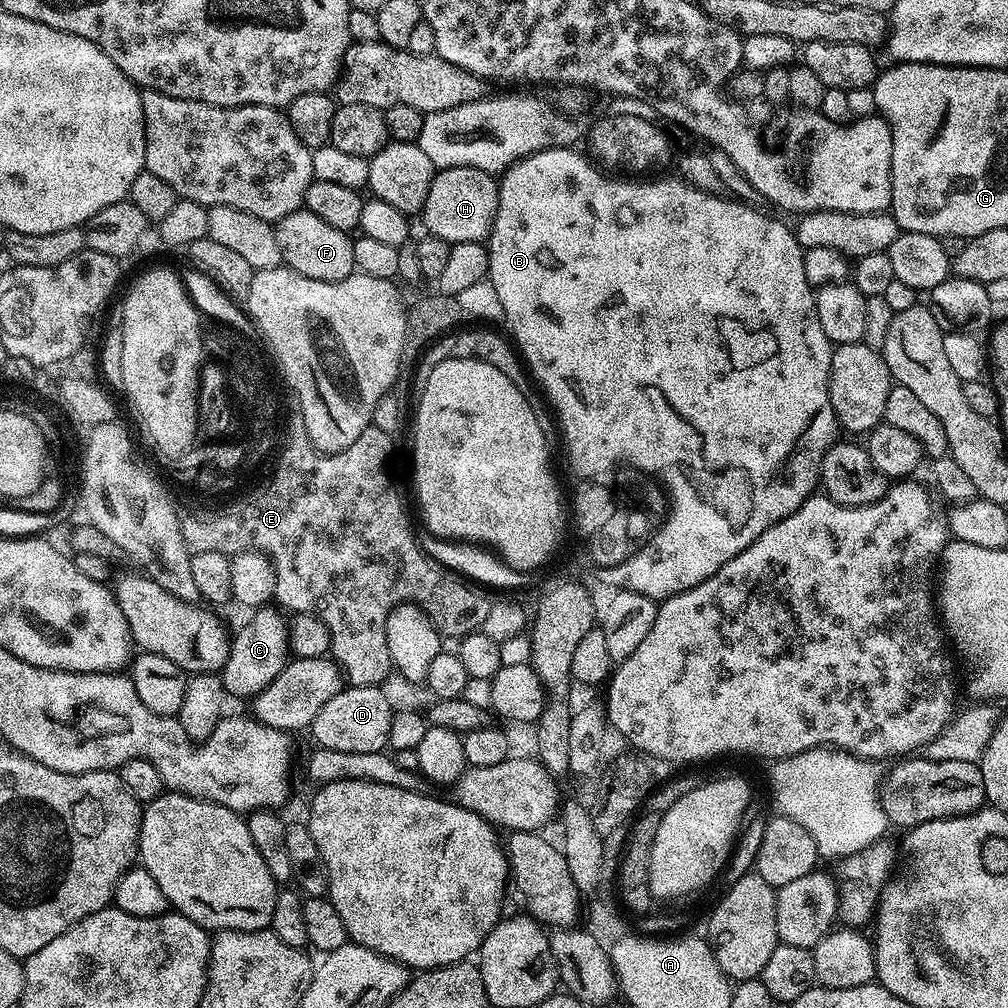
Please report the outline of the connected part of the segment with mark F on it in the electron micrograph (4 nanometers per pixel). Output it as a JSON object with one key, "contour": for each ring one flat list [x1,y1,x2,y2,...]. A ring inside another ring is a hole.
{"contour":[[302,207,294,214,286,214,286,218,275,221,274,227,281,261,298,274,306,274,306,278,314,278,318,282,338,282,356,271,353,237,330,226,330,222,322,222,322,218,307,208]]}

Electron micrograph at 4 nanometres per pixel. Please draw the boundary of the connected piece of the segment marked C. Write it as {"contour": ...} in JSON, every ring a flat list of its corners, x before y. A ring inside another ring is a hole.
{"contour":[[265,606,253,611,249,615,252,617,249,618,248,625,237,636,235,634,231,637,228,646,228,657,222,671,219,673,219,678,224,683,224,691,229,697,245,696,245,698,251,698,257,696,259,692,266,690,266,686,270,686,270,682,274,682,274,678,278,678,278,674,284,669,284,665,288,663,290,659,288,651,288,627,285,617,282,618,279,614,281,615,272,606]]}

